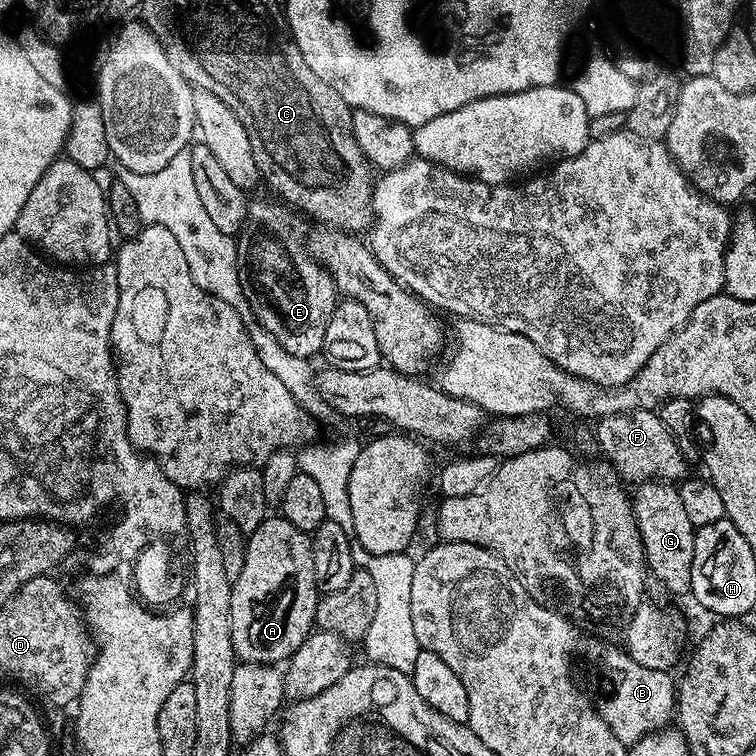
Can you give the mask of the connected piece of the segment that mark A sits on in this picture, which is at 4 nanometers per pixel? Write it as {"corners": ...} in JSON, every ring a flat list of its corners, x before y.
{"corners":[[279,514,269,515,247,537,242,574,232,581,230,638,237,661,283,665,306,642,316,623,318,589,309,533]]}

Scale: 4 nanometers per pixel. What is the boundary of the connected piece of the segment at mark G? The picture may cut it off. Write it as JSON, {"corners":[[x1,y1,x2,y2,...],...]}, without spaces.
{"corners":[[650,480,639,485,641,487,634,492,634,511,636,513,636,525,640,531,640,540,644,543,644,562,647,571,665,588,676,596,687,597,692,590,690,582,690,566,694,566,694,538,696,537,696,525,690,522,686,515,686,509,682,506,680,489,675,483,662,480]]}

